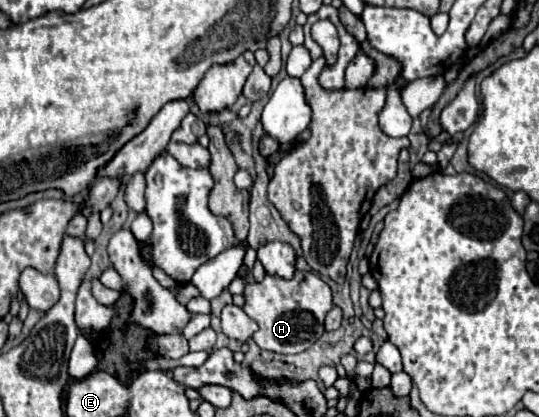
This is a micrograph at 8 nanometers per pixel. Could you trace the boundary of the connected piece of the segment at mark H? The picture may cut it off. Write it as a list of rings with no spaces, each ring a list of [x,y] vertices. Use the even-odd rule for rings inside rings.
[[[297,271],[293,279],[265,275],[261,283],[245,285],[245,313],[259,325],[253,341],[275,353],[301,353],[309,349],[323,335],[323,319],[333,307],[329,285],[315,273]]]

